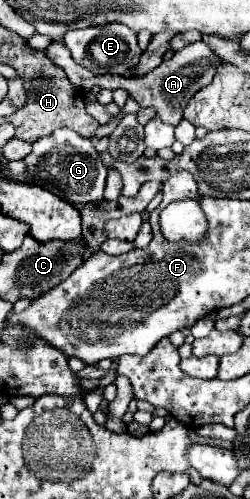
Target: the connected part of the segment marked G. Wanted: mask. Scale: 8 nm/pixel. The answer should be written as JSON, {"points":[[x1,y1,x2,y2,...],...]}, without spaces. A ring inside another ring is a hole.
{"points":[[58,128,54,134,32,144,32,152,24,158,26,174,32,184,54,192,68,204,88,204,102,200,106,184,106,168,100,164,98,152,88,138,78,136,72,128]]}

